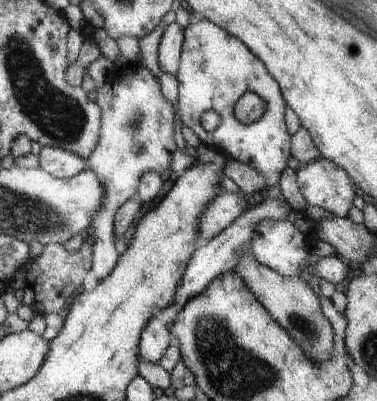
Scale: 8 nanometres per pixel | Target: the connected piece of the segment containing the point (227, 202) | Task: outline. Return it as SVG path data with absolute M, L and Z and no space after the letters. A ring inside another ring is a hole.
M223 190L206 206L201 216L198 234L198 246L204 245L226 229L238 216L246 210L243 192Z

